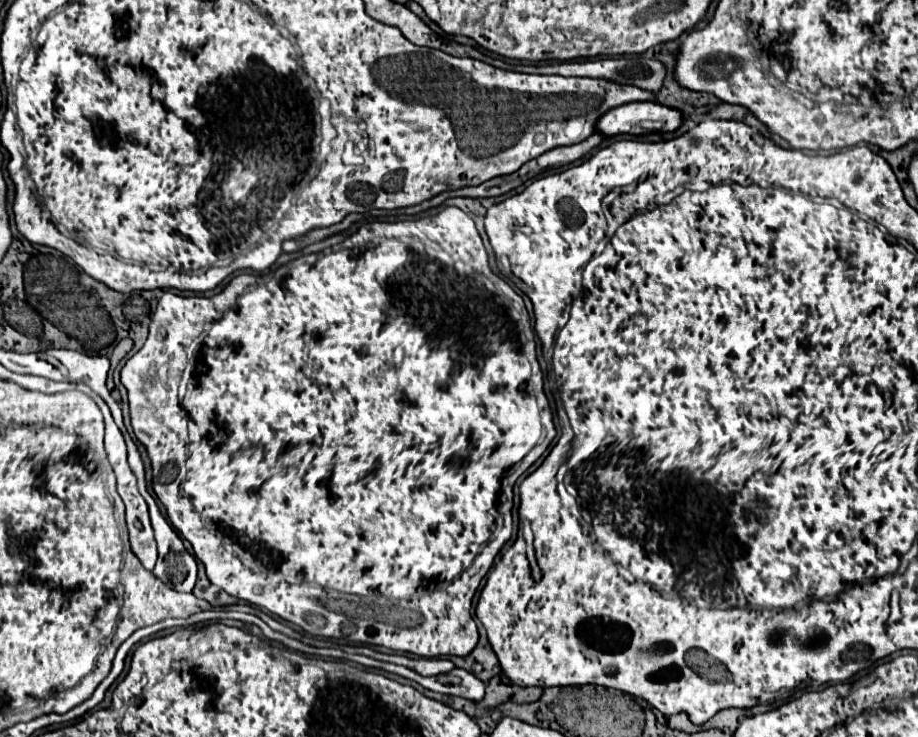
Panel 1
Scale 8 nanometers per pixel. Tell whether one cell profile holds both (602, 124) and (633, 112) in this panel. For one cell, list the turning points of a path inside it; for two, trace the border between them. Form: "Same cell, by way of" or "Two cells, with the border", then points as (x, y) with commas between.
Same cell, by way of (606, 127)

